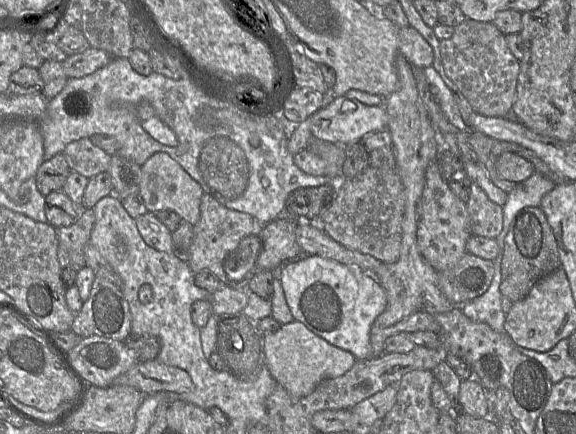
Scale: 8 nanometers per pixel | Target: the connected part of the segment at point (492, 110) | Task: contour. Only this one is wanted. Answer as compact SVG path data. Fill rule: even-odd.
M465 19L449 39L440 40L447 77L457 86L473 111L487 117L510 117L516 97L520 62L509 50L504 34L491 22Z

